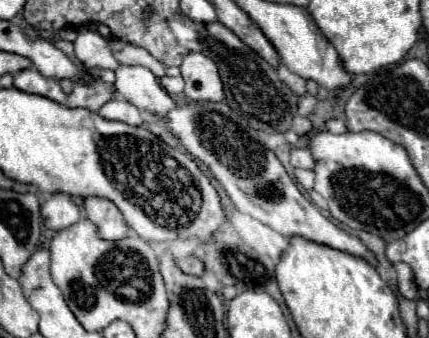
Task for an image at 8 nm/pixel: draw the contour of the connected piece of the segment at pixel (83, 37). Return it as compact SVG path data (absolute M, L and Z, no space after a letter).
M78 31L74 41L76 57L86 65L86 69L102 67L102 69L116 69L118 61L114 59L108 45L100 45L100 35L94 31Z

